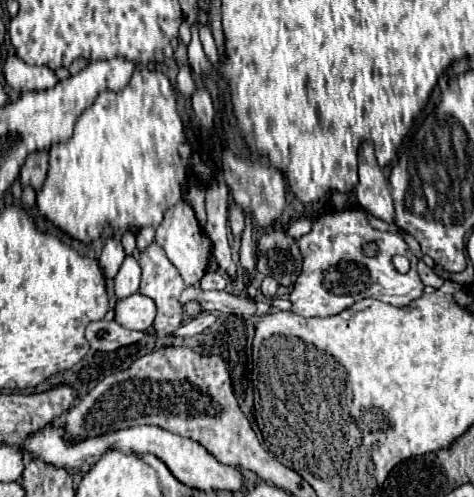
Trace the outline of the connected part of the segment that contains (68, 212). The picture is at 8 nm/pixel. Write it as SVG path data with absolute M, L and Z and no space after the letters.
M136 68L128 86L120 92L100 92L98 98L82 116L78 116L72 138L64 144L50 148L50 168L42 188L36 192L36 206L40 216L52 222L56 228L80 242L96 240L102 230L112 226L114 230L124 226L128 230L140 230L144 226L158 226L166 208L182 200L186 182L190 178L190 166L184 164L176 142L184 140L184 126L176 110L176 92L170 80L156 70Z

